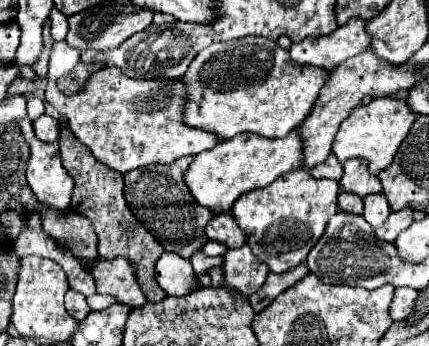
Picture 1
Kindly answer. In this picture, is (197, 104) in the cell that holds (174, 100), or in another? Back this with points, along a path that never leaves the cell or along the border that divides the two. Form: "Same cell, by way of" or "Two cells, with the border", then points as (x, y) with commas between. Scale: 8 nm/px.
Two cells, with the border (184, 76), (189, 97), (186, 110), (184, 111), (184, 121), (192, 127), (211, 131), (213, 134), (216, 134), (219, 142)

